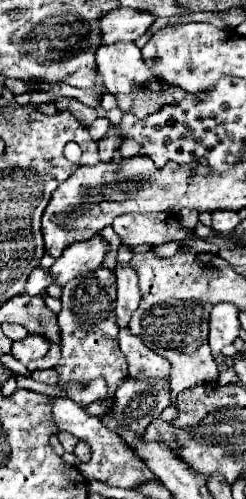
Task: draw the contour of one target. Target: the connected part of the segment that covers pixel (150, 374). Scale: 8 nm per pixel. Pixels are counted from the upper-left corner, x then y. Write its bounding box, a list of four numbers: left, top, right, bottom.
[118,328,172,382]

